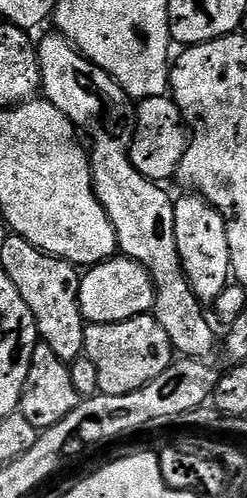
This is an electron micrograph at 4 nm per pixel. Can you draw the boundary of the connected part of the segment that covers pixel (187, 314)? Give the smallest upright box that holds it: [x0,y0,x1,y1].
[39,42,219,360]

